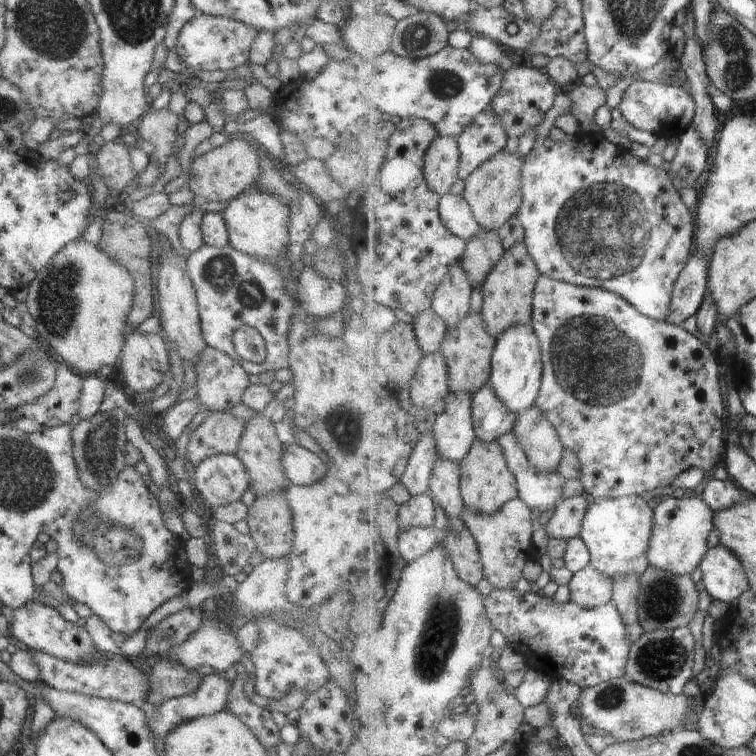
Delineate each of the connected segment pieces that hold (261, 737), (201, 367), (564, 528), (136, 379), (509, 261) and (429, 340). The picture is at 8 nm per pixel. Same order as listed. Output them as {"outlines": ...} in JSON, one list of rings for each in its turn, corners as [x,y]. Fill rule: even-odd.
{"outlines":[[[[237,679],[231,685],[225,711],[236,716],[256,736],[264,749],[274,751],[281,741],[281,730],[268,709],[256,706],[245,695],[243,685]]],[[[206,346],[202,355],[194,362],[197,377],[197,398],[202,408],[210,411],[228,411],[241,404],[244,392],[251,386],[249,375],[226,354]]],[[[586,494],[560,501],[550,522],[545,525],[547,536],[569,541],[580,537],[588,510],[590,503],[586,499]]],[[[138,330],[126,335],[118,366],[122,368],[125,388],[131,397],[153,392],[171,369],[164,338]]],[[[526,242],[507,252],[499,266],[488,276],[482,290],[482,312],[492,334],[496,337],[502,336],[506,330],[514,326],[532,323],[535,313],[535,291],[541,274],[539,264],[531,256]]],[[[433,307],[414,317],[413,325],[425,356],[441,350],[448,336],[449,326]]]]}

